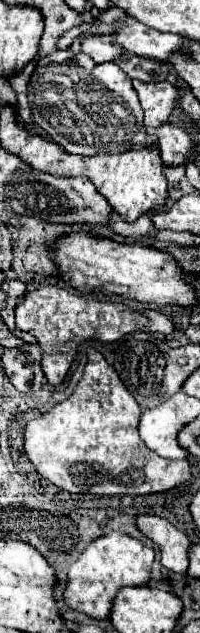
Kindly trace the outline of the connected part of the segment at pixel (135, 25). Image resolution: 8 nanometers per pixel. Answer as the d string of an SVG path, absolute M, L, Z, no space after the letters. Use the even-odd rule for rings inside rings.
M127 16L123 22L121 20L115 22L113 26L115 26L113 42L119 44L123 50L143 58L167 62L171 52L183 48L183 38L179 34L153 30L131 16Z

